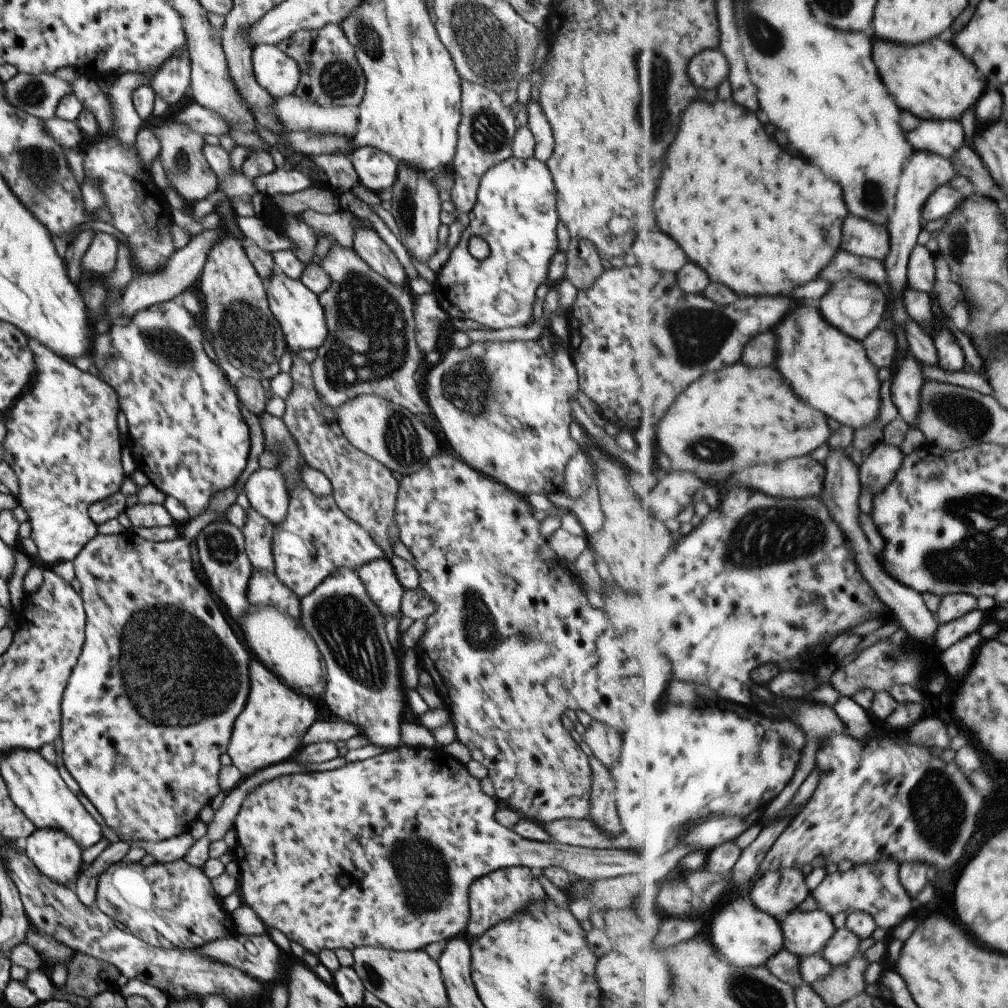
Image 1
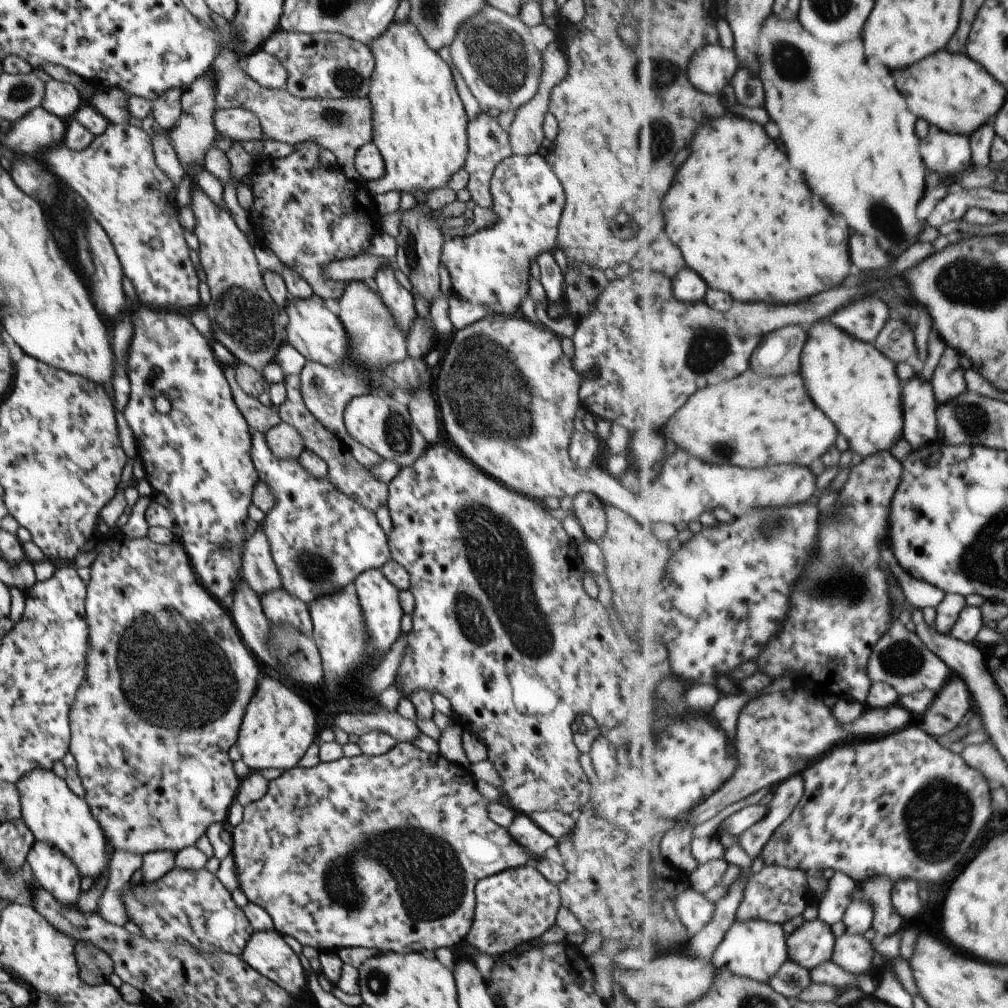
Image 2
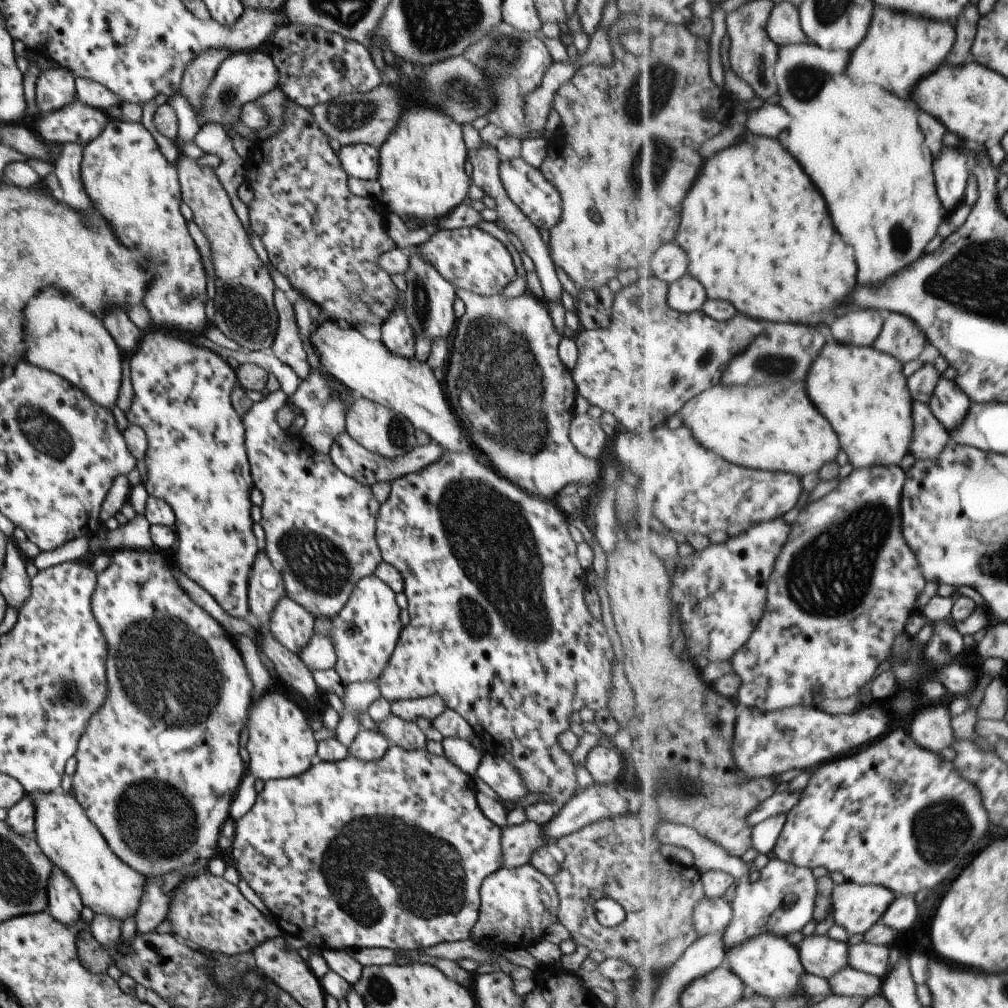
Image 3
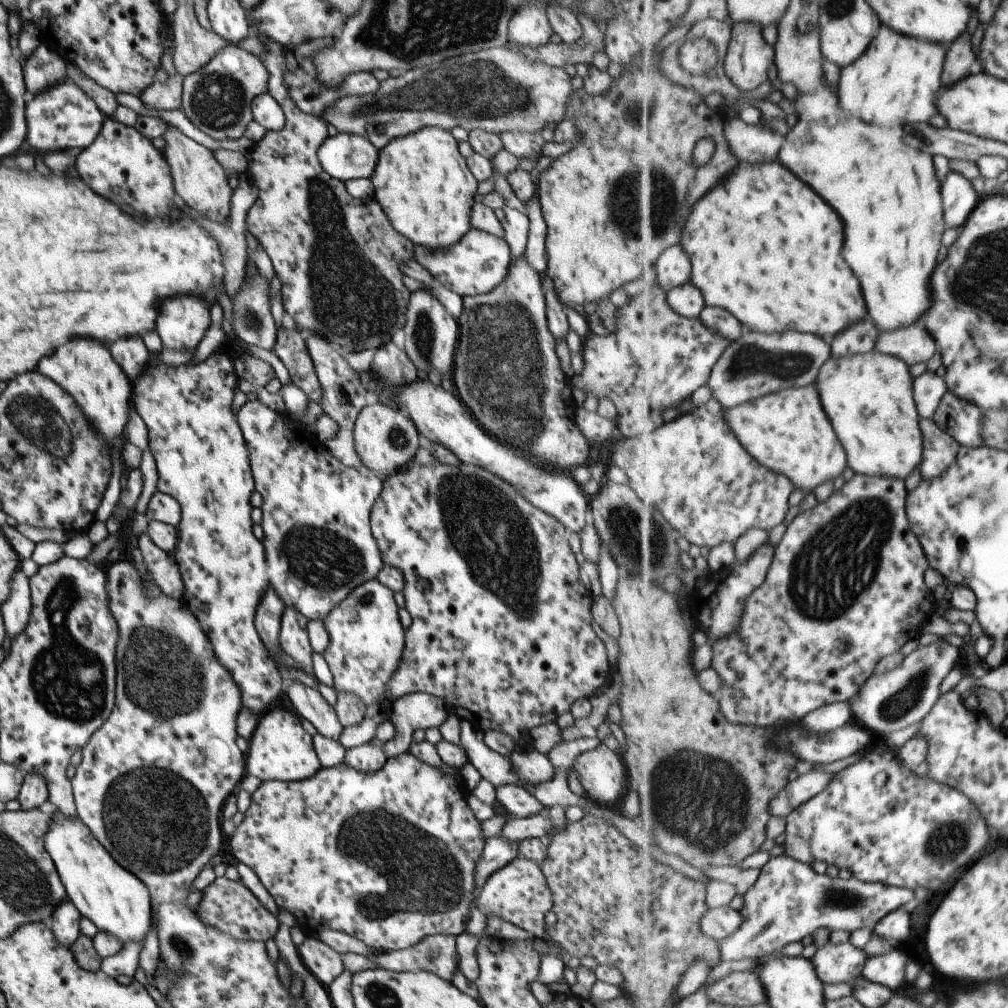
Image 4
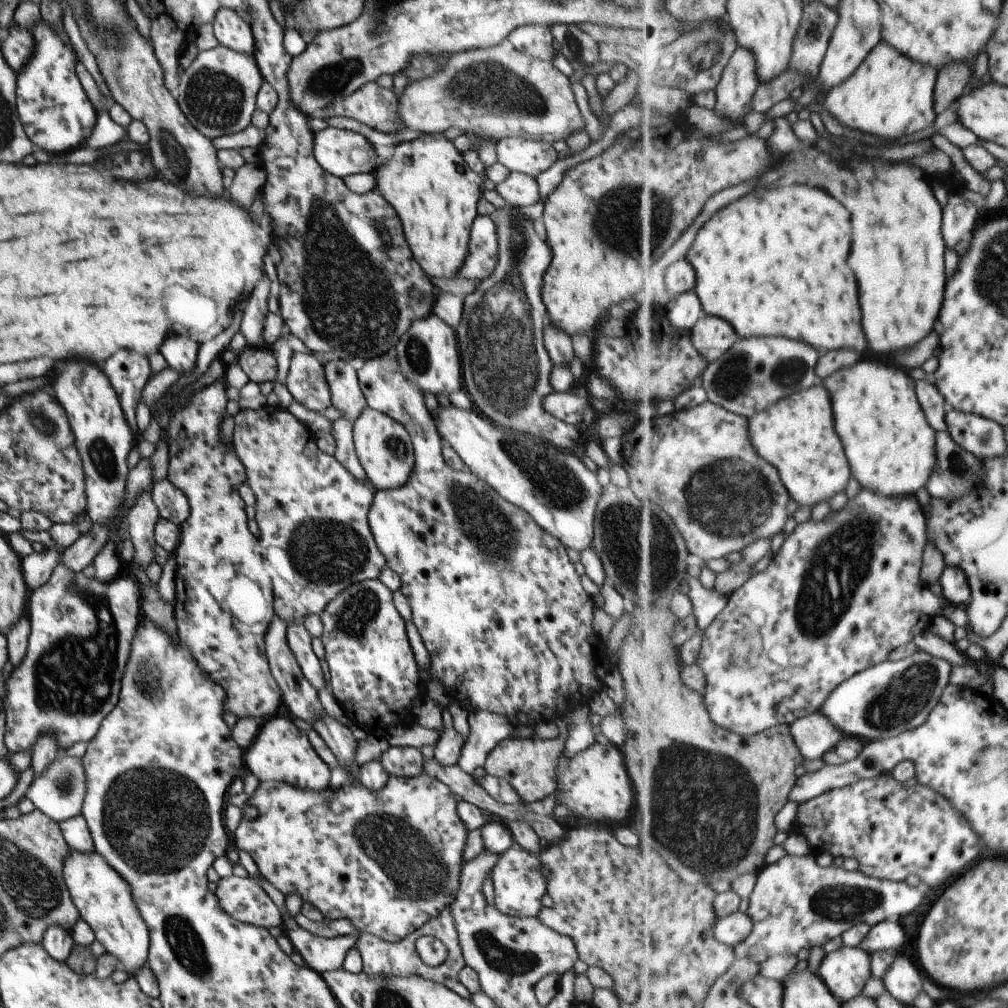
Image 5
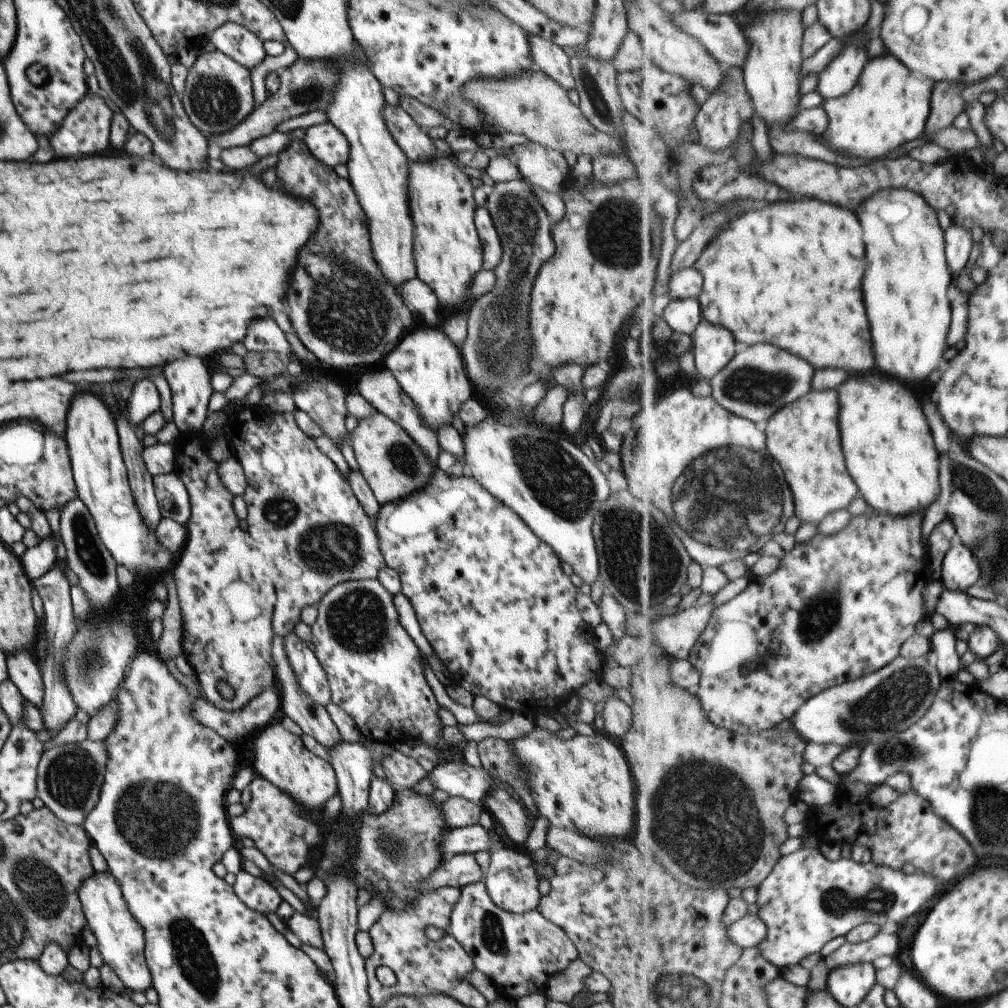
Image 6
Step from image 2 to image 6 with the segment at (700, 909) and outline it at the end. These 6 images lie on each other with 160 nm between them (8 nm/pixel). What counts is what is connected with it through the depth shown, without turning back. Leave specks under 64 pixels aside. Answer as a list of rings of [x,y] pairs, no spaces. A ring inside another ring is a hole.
[[[747,913],[741,920],[728,926],[728,935],[737,946],[752,949],[767,938],[768,926],[761,917]]]

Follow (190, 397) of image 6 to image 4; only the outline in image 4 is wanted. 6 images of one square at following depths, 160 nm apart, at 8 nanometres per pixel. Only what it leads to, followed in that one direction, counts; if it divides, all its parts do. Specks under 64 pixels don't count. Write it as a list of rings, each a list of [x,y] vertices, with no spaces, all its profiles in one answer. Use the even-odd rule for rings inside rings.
[[[171,296],[157,310],[155,332],[162,346],[175,351],[195,351],[209,327],[210,310],[199,296]]]

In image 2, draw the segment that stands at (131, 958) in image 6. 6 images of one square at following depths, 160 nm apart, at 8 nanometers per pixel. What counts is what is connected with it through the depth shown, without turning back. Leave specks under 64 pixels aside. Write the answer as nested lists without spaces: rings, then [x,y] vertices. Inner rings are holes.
[[[33,769],[27,771],[24,775],[14,782],[13,786],[17,791],[20,804],[20,819],[28,828],[35,841],[43,841],[61,851],[77,867],[80,878],[89,876],[94,881],[104,875],[108,867],[108,858],[110,855],[105,852],[104,832],[90,813],[89,807],[83,798],[76,796],[65,785],[65,781],[57,777],[51,770]]]

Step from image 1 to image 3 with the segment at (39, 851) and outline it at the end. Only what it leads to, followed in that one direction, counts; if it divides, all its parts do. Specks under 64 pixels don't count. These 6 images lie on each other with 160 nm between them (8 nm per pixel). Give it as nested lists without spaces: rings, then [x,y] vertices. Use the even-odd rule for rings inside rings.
[[[52,864],[46,884],[47,910],[59,922],[72,925],[80,916],[84,907],[73,881],[59,868]]]

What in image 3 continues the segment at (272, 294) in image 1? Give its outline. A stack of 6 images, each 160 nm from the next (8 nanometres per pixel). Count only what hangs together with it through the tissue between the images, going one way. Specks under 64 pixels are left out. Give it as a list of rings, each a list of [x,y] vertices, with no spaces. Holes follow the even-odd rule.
[[[329,319],[316,324],[308,341],[322,368],[354,396],[402,414],[414,430],[423,430],[443,451],[469,450],[465,430],[451,418],[442,384],[435,379],[425,361],[394,355],[381,341],[368,341],[353,327],[341,327]]]

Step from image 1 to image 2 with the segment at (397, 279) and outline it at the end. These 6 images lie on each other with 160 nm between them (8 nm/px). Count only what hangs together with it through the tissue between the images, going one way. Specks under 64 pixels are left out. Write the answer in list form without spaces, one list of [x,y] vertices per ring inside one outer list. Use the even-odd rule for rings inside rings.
[[[383,265],[372,276],[376,290],[380,294],[383,304],[389,309],[395,324],[406,336],[409,323],[415,318],[412,294],[399,285],[393,275],[391,265]]]

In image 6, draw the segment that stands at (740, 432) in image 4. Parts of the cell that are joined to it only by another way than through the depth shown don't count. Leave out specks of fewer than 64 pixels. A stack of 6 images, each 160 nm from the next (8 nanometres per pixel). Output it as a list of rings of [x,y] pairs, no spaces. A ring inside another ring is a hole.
[[[813,390],[783,407],[764,425],[769,432],[769,454],[785,468],[795,494],[796,516],[804,522],[821,522],[829,512],[849,508],[860,488],[851,478],[839,430],[839,394],[835,390]]]

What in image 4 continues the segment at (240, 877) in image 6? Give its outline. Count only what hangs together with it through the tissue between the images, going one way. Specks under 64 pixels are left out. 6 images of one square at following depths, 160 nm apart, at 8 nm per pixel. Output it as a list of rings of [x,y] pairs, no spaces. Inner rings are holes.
[[[216,877],[202,891],[203,894],[201,894],[196,912],[197,918],[203,920],[204,924],[209,924],[211,928],[217,928],[217,930],[221,930],[227,936],[233,936],[237,940],[257,940],[257,942],[265,943],[266,940],[274,939],[279,928],[278,920],[240,881]]]

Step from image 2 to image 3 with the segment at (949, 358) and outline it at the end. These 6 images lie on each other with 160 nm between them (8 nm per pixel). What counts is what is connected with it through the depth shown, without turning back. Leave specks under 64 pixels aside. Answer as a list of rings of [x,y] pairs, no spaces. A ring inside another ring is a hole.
[[[942,376],[929,405],[931,410],[934,410],[935,416],[951,432],[956,431],[967,419],[972,403],[968,393],[955,380],[948,380]]]

